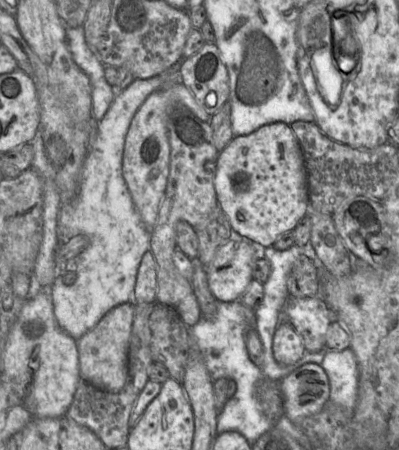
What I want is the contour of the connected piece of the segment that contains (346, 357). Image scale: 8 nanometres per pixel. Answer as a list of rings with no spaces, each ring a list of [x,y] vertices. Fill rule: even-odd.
[[[326,350],[320,366],[327,374],[329,402],[346,409],[354,409],[358,399],[359,368],[353,351]]]

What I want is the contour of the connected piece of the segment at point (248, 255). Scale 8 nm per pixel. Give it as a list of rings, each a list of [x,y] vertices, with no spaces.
[[[233,236],[218,248],[212,262],[206,267],[209,289],[217,301],[233,302],[241,298],[253,280],[253,262],[261,249],[240,236]]]

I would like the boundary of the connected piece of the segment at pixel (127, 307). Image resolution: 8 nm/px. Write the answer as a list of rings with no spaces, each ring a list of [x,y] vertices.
[[[134,302],[120,304],[105,314],[95,327],[76,340],[80,380],[109,392],[118,392],[125,386],[128,378],[129,345],[134,312]]]

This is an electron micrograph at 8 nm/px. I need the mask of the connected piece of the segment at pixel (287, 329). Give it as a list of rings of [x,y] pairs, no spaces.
[[[288,321],[277,326],[272,343],[275,360],[283,365],[297,362],[306,352],[301,336]]]

